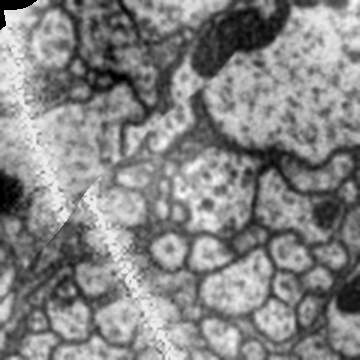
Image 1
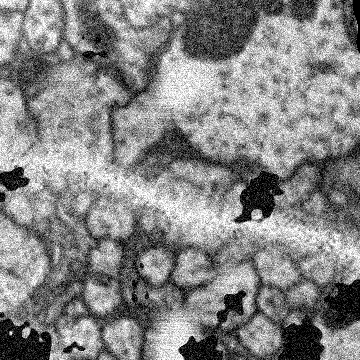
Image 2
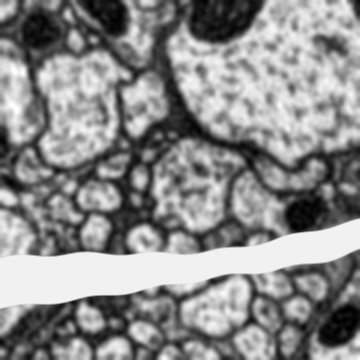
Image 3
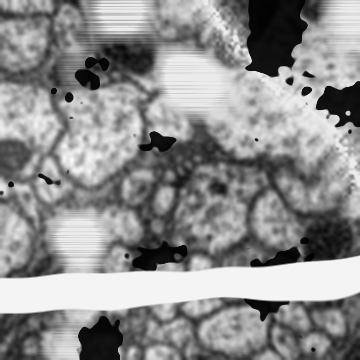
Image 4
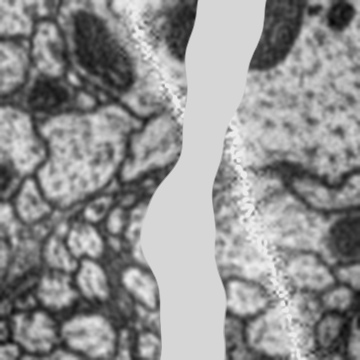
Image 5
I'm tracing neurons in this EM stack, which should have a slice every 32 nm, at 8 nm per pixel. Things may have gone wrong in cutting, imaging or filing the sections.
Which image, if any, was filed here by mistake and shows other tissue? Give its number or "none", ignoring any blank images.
none

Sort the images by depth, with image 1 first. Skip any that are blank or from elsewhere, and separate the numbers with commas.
1, 2, 3, 5, 4

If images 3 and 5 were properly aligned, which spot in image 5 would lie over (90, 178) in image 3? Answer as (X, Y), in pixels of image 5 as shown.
(78, 219)

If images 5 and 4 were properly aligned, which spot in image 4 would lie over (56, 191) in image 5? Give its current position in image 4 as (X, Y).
(80, 165)

